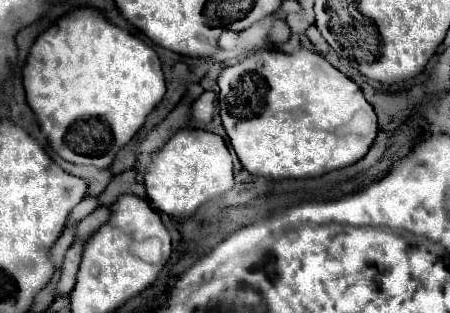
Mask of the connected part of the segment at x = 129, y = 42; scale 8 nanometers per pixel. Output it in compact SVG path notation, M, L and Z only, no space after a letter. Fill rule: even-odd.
M81 7L67 13L37 37L23 71L23 85L27 101L37 113L39 125L53 151L65 161L93 165L97 169L107 169L111 165L117 151L141 129L147 115L165 95L165 77L153 47L131 31L109 23L93 7Z

